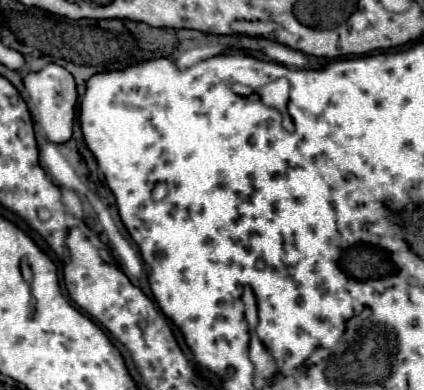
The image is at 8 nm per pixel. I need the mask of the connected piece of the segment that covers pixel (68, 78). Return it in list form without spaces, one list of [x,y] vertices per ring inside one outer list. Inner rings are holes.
[[[50,63],[42,71],[26,75],[24,77],[24,85],[26,85],[26,91],[30,93],[32,103],[36,105],[38,123],[44,129],[46,137],[50,141],[54,141],[54,143],[70,141],[72,129],[74,129],[74,119],[76,119],[76,107],[78,105],[78,91],[71,73],[64,67],[60,67],[60,65]]]

